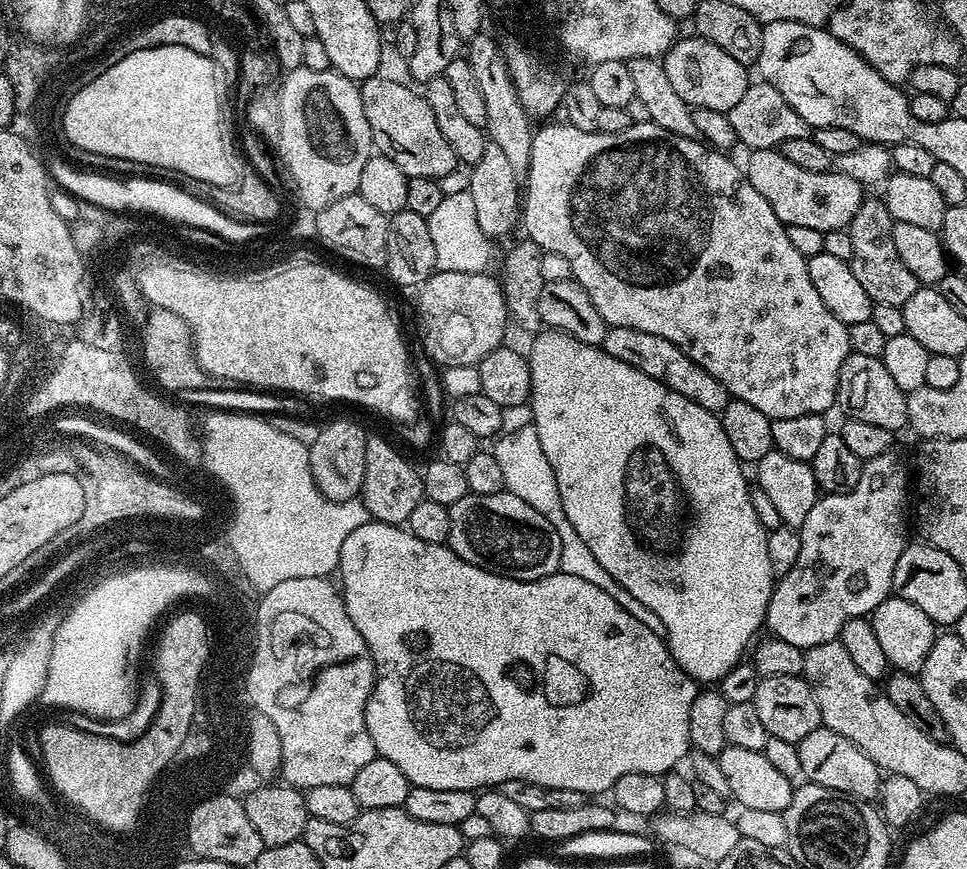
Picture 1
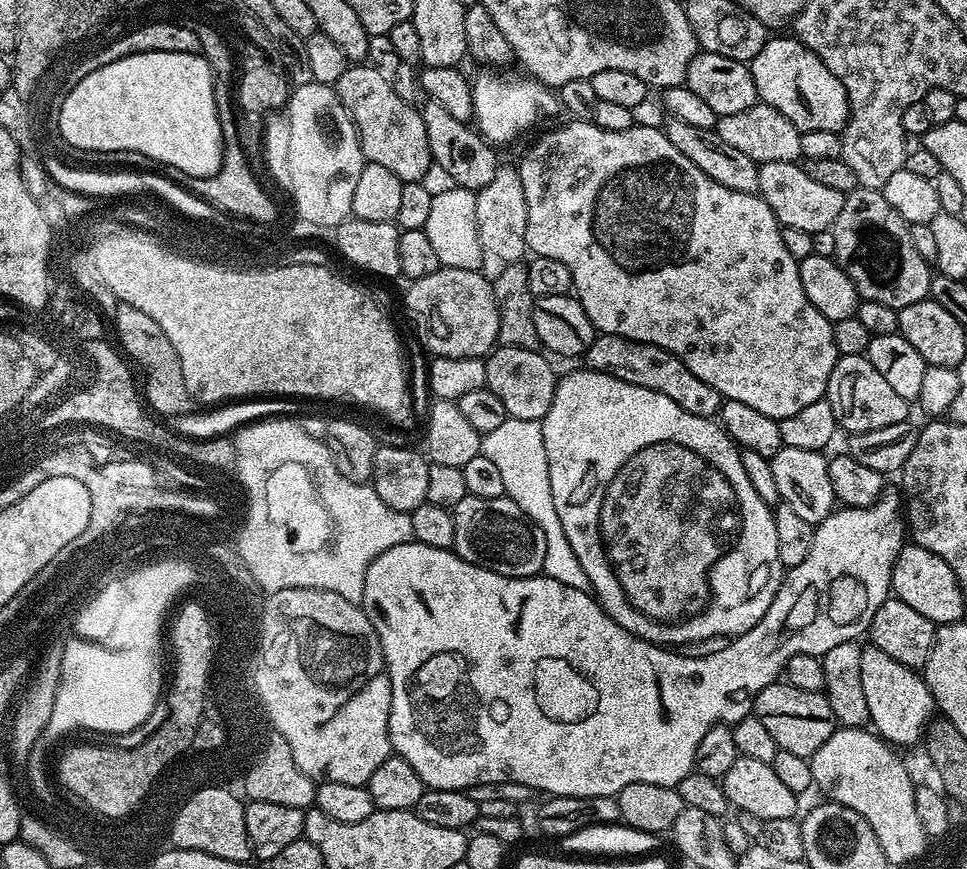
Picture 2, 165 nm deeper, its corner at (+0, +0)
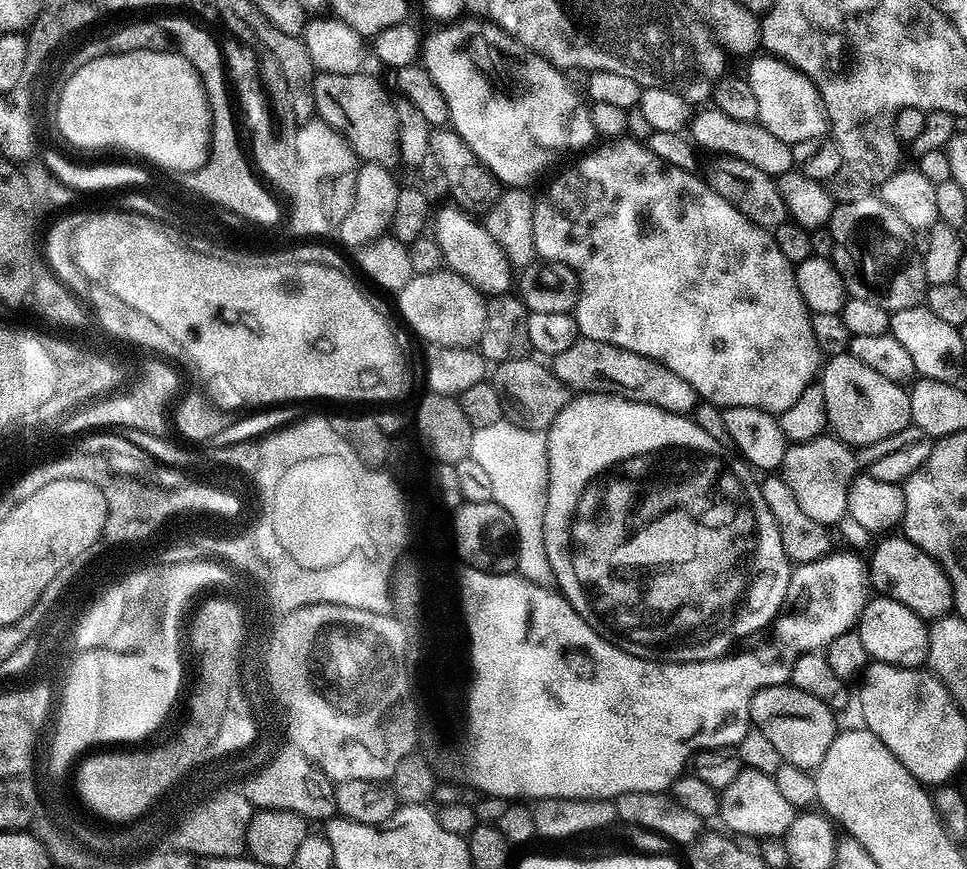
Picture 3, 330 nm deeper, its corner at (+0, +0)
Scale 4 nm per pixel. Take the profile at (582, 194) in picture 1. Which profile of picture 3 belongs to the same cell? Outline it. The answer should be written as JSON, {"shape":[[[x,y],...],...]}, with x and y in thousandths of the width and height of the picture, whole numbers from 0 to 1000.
{"shape":[[[641,159],[626,166],[629,166],[626,170],[613,169],[605,174],[597,189],[592,189],[584,198],[577,199],[572,205],[571,213],[559,226],[553,227],[554,293],[559,300],[581,303],[596,313],[600,341],[597,343],[594,362],[599,386],[609,391],[631,394],[635,398],[656,403],[656,407],[664,407],[668,412],[685,417],[685,421],[697,426],[701,435],[709,435],[709,440],[718,444],[725,461],[738,465],[746,472],[759,467],[780,467],[784,472],[792,472],[799,476],[817,472],[817,467],[821,467],[821,463],[825,463],[825,458],[829,458],[829,453],[841,445],[842,438],[847,434],[850,427],[850,406],[842,389],[840,364],[834,348],[829,348],[829,338],[825,338],[822,307],[813,299],[805,285],[799,268],[782,259],[751,228],[745,227],[732,212],[731,206],[724,204],[723,207],[722,204],[716,203],[720,200],[713,194],[697,192],[690,184],[673,175],[669,165]]]}

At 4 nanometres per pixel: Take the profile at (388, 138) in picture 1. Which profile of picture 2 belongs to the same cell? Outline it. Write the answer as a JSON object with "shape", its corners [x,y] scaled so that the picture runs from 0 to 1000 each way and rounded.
{"shape":[[[368,71],[365,72],[361,78],[354,85],[354,90],[345,99],[350,109],[352,109],[352,116],[358,122],[358,127],[364,133],[364,138],[368,142],[368,153],[372,160],[372,167],[374,168],[374,177],[376,178],[377,185],[383,189],[390,189],[391,191],[399,191],[399,196],[405,197],[413,207],[419,209],[434,209],[440,206],[438,201],[443,197],[448,197],[449,190],[447,188],[447,178],[445,177],[445,159],[441,159],[441,140],[438,139],[435,128],[427,119],[417,115],[410,106],[408,96],[404,91],[397,89],[395,84],[389,78],[384,78],[384,72],[381,71]]]}

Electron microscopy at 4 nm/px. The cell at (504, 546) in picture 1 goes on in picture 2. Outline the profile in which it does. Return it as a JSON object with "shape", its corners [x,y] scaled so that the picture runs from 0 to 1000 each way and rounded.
{"shape":[[[483,568],[466,586],[469,596],[467,631],[482,647],[524,663],[553,663],[563,651],[563,618],[526,571],[496,573]]]}

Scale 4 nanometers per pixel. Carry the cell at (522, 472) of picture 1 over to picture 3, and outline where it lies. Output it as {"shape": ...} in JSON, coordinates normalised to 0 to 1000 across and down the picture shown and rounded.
{"shape":[[[520,481],[502,494],[491,494],[488,499],[486,526],[507,545],[510,556],[510,575],[525,589],[534,589],[538,580],[554,580],[554,585],[538,585],[534,594],[546,594],[546,608],[554,612],[554,594],[565,589],[558,580],[567,578],[567,503],[551,493],[541,493],[528,482]]]}

